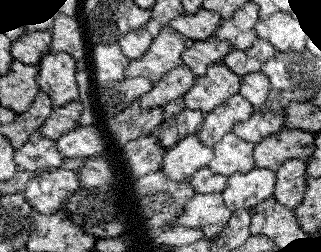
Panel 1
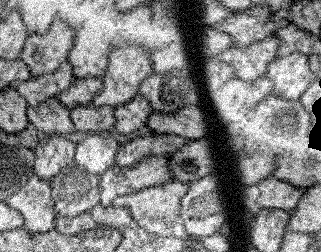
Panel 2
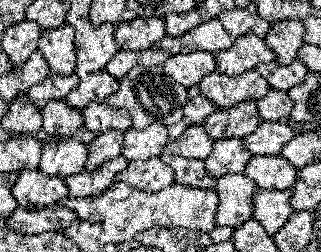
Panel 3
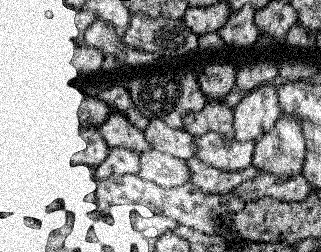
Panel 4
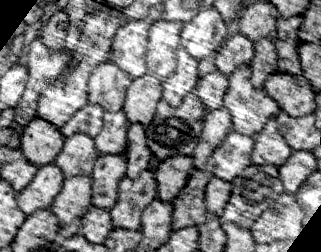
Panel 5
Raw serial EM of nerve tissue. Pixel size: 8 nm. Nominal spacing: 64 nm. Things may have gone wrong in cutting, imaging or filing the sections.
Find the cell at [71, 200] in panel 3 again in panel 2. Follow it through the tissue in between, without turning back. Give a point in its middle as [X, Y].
[154, 208]

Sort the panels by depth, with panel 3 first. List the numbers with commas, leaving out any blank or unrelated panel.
3, 4, 5, 1, 2

